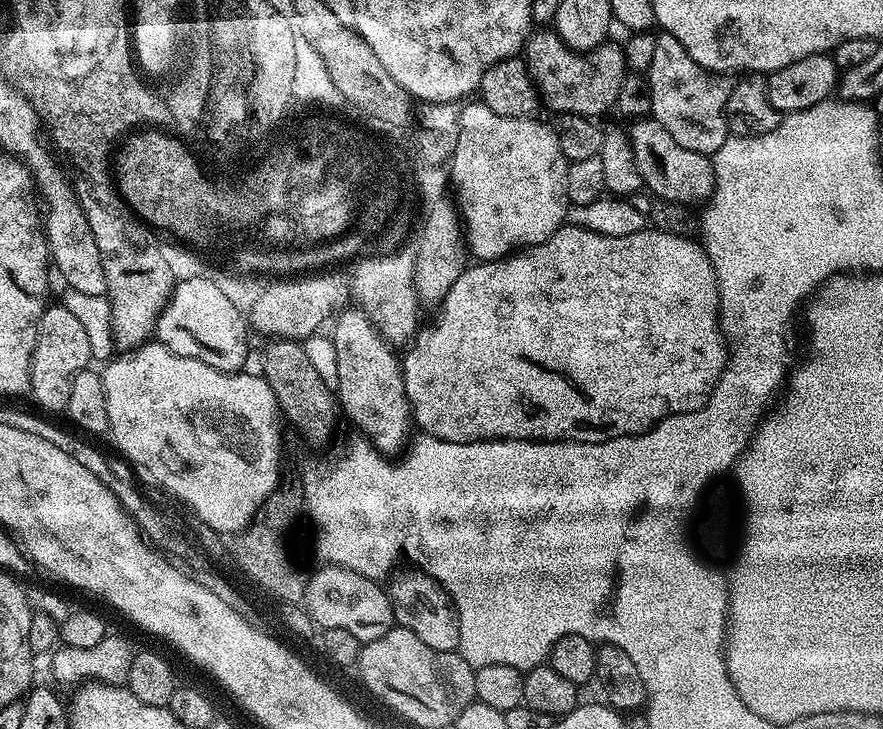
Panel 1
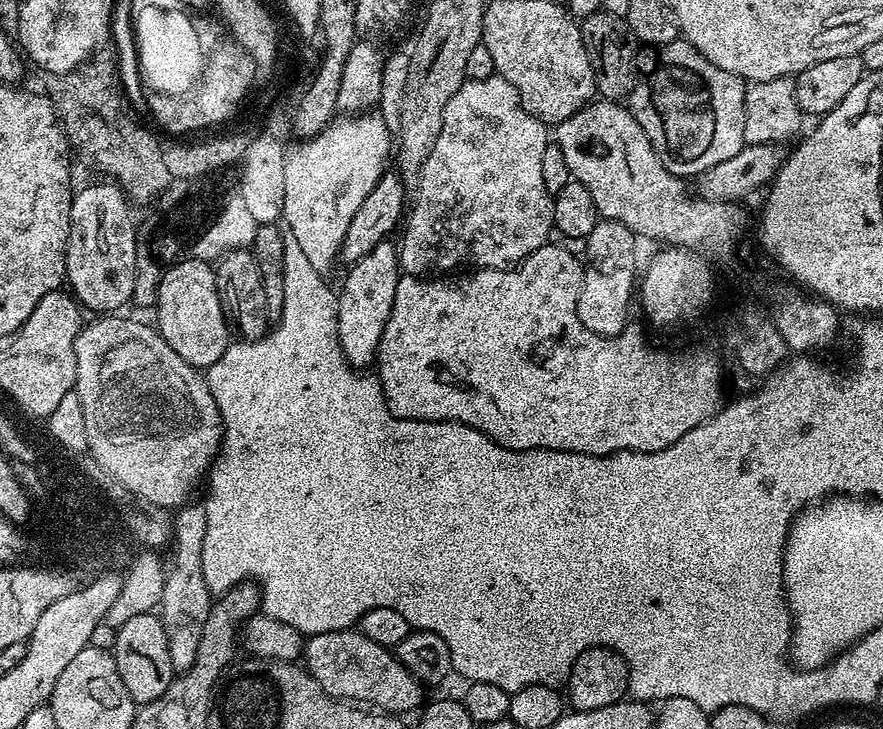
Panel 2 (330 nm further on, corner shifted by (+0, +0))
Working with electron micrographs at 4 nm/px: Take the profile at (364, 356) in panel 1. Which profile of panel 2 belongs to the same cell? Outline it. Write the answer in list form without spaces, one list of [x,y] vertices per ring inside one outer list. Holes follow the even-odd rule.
[[[382,241],[360,261],[353,263],[344,286],[339,289],[337,304],[339,312],[338,328],[340,345],[345,359],[351,367],[362,370],[375,361],[376,348],[381,342],[382,330],[393,309],[397,282],[402,275],[399,265],[399,251],[391,241]]]

